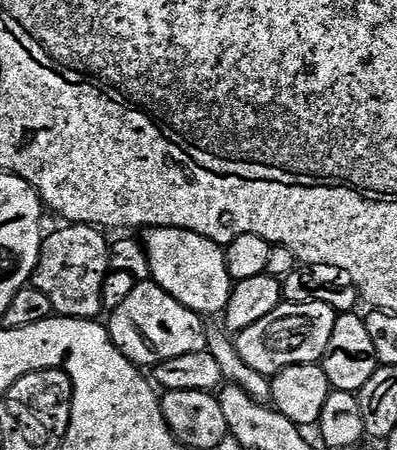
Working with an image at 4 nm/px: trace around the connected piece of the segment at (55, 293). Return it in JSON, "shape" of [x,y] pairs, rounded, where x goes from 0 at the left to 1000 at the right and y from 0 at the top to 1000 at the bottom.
{"shape":[[[179,496],[108,529],[81,633],[121,660],[139,702],[244,711],[259,698],[257,644],[280,598],[277,540],[257,522],[244,504]]]}

